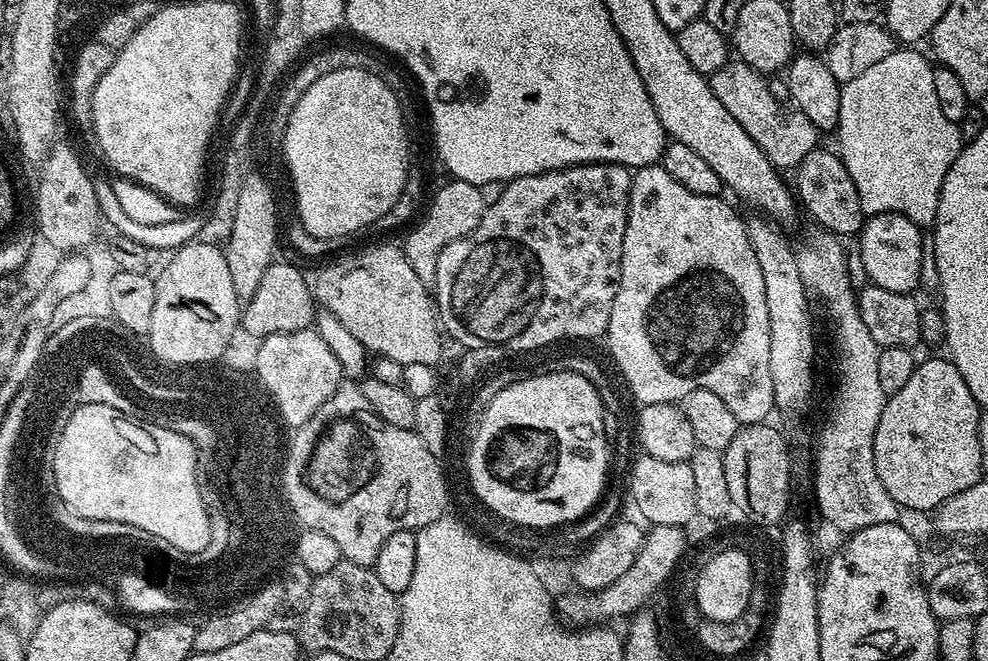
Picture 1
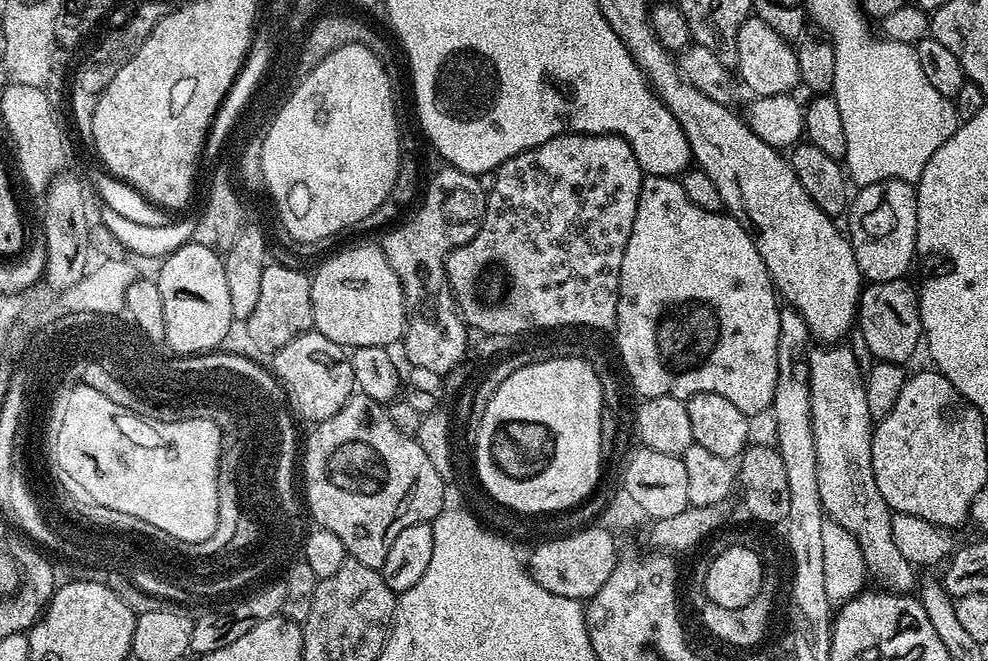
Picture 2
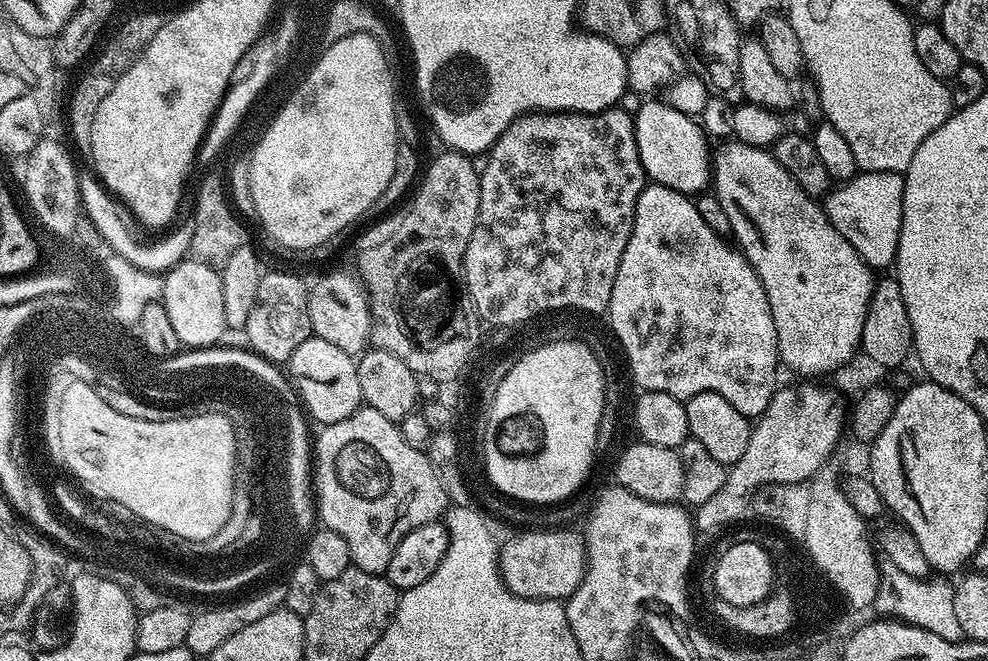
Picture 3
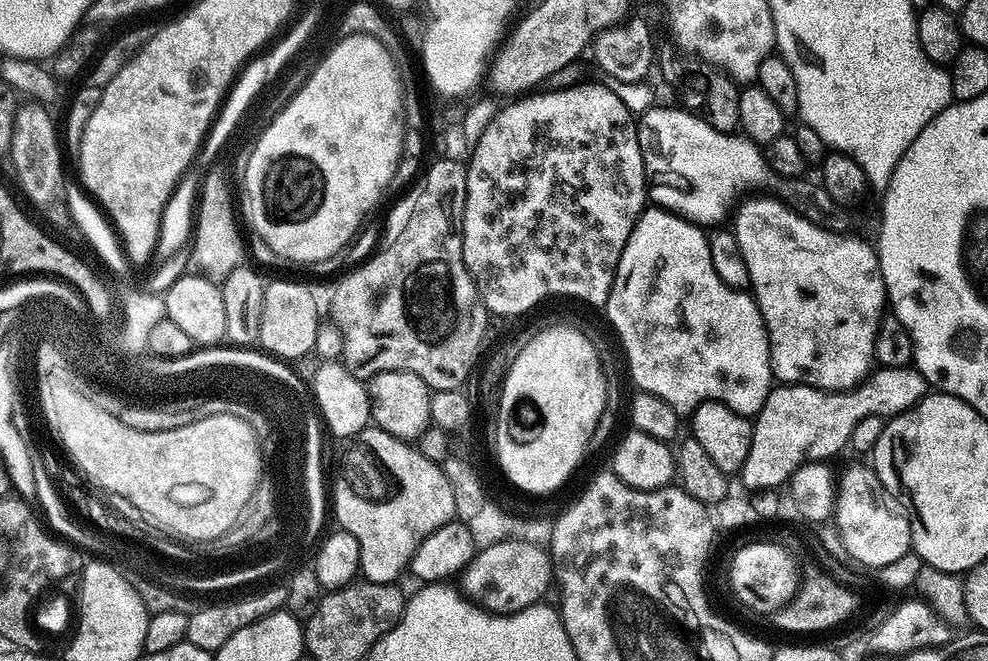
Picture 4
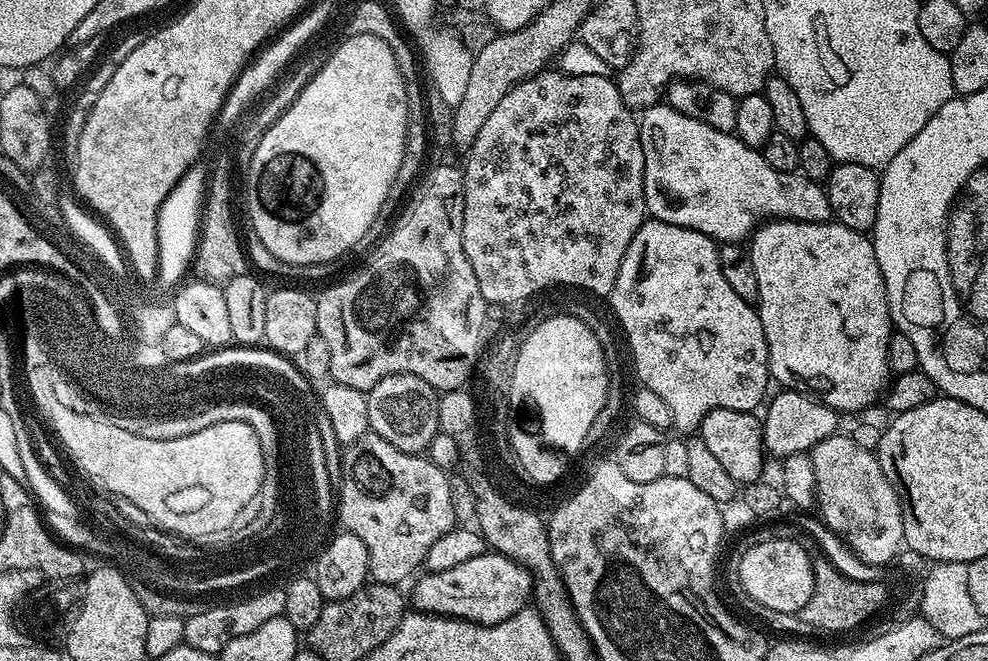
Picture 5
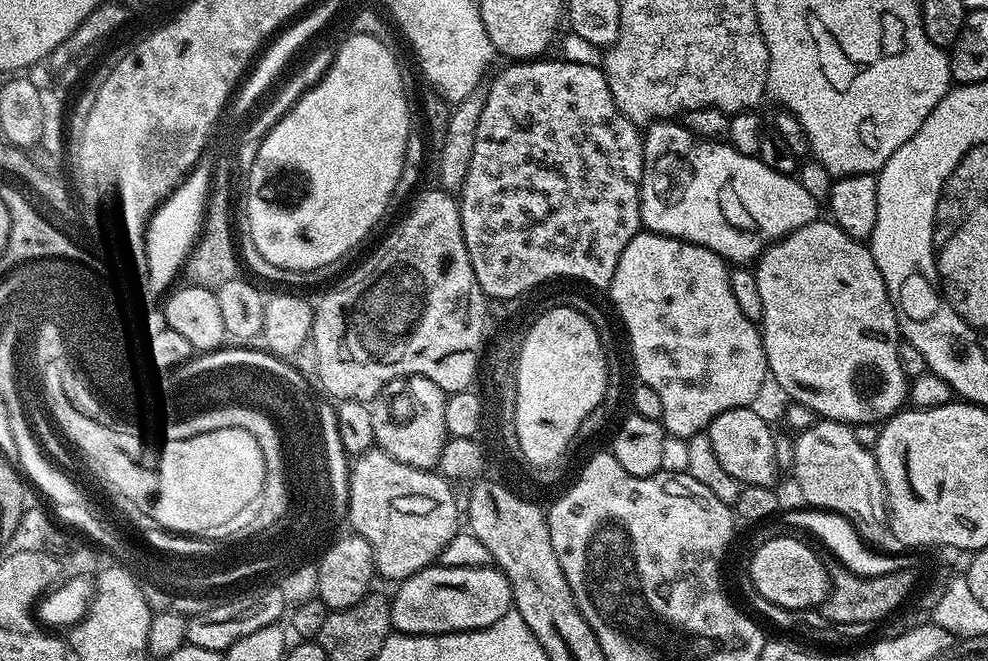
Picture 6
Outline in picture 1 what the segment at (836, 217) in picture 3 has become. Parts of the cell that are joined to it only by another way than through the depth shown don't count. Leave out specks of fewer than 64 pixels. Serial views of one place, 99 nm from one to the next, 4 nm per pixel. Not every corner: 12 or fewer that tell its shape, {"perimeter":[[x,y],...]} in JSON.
{"perimeter":[[897,212],[865,219],[860,264],[882,290],[915,293],[921,225]]}

